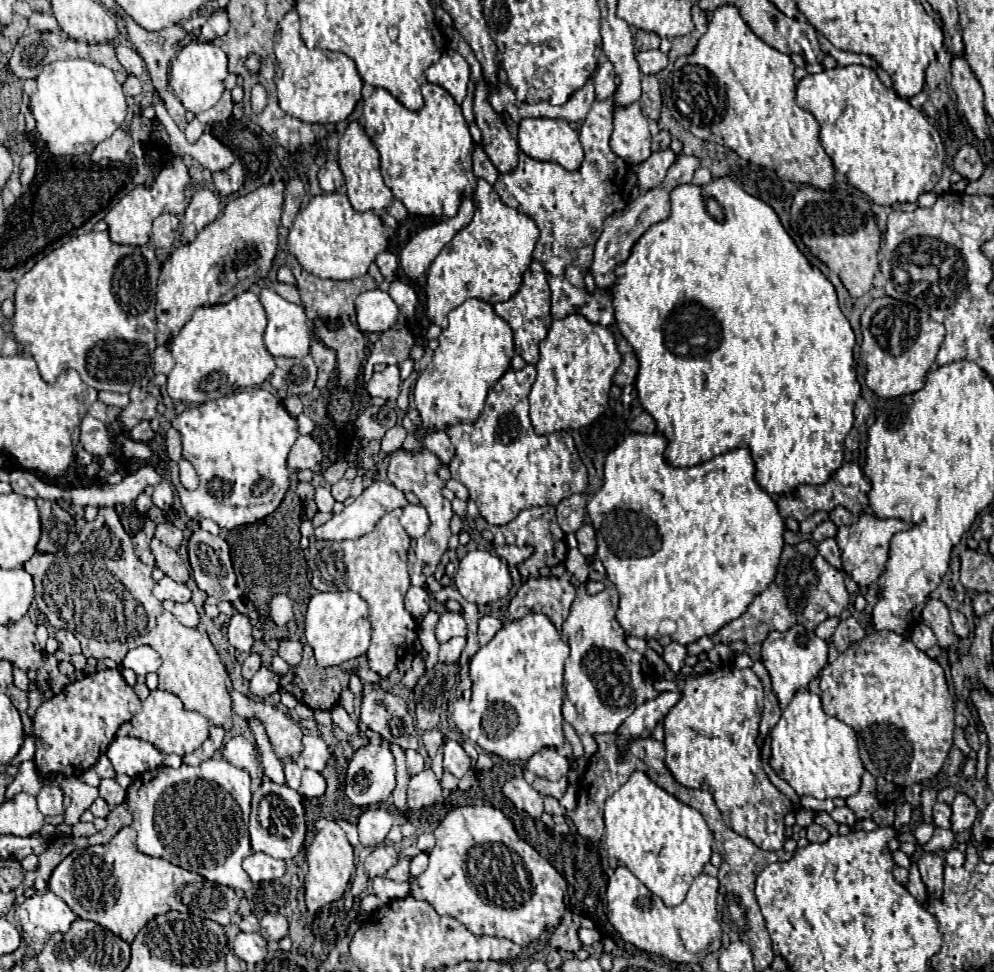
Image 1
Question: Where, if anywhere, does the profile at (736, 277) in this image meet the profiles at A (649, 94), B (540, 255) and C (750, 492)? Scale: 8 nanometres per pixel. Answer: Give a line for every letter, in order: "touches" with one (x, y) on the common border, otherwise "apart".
A: apart
B: touches (613, 308)
C: touches (712, 458)

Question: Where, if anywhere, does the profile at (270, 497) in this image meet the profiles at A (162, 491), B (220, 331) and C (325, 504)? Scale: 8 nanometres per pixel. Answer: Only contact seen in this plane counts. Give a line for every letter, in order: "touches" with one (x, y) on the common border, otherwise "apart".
A: touches (172, 484)
B: touches (206, 400)
C: apart

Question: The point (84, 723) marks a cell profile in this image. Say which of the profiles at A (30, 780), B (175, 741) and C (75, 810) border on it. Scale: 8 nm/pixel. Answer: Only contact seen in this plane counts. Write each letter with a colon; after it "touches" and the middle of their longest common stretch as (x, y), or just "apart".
A: touches (35, 766)
B: touches (138, 712)
C: touches (59, 774)

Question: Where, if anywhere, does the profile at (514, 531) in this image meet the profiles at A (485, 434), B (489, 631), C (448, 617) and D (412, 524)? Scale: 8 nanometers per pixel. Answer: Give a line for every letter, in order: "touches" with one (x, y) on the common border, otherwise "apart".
A: touches (522, 510)
B: apart
C: apart
D: apart

